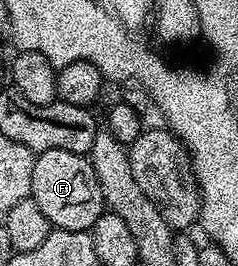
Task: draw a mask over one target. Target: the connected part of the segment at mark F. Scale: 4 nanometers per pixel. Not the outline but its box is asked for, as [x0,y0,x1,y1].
[31,149,106,232]

